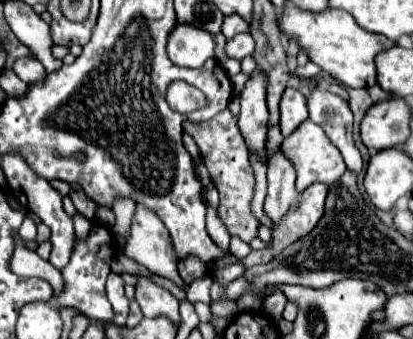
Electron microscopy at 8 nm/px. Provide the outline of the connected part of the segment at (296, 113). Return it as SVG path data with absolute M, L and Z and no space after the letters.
M285 88L281 98L281 134L289 136L307 118L307 100L297 88Z

